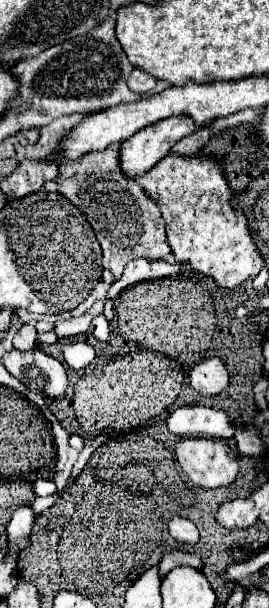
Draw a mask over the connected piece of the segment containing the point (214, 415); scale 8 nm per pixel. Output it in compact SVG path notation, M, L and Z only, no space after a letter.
M177 407L167 417L167 429L173 435L191 435L191 437L219 437L219 439L231 439L235 429L229 423L227 415L219 409L209 407Z

